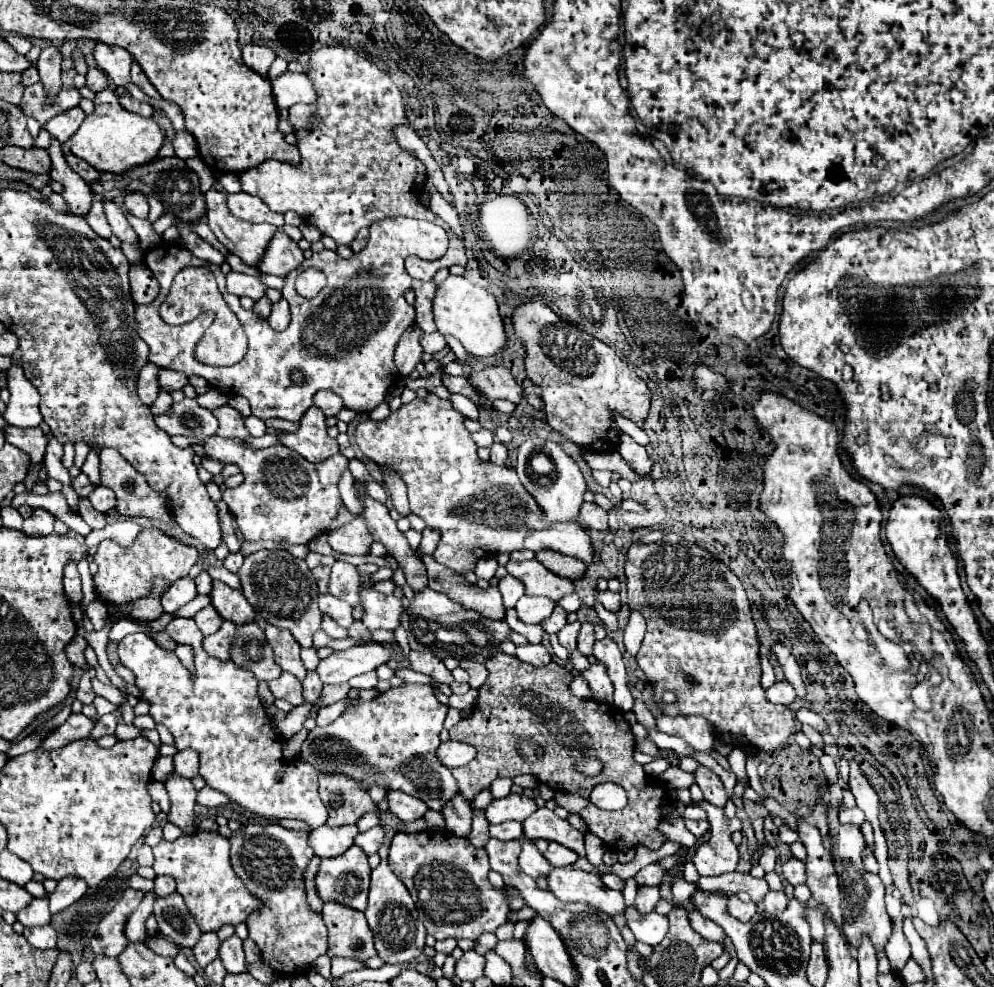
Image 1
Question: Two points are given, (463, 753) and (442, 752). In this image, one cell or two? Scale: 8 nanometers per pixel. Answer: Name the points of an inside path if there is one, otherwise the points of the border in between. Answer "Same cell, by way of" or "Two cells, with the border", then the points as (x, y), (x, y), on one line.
Same cell, by way of (452, 752)

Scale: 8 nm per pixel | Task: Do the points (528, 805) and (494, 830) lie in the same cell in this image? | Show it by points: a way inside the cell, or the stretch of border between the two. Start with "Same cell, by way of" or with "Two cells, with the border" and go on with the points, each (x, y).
Two cells, with the border (490, 824), (501, 824), (504, 822), (509, 822), (510, 820), (522, 822)

